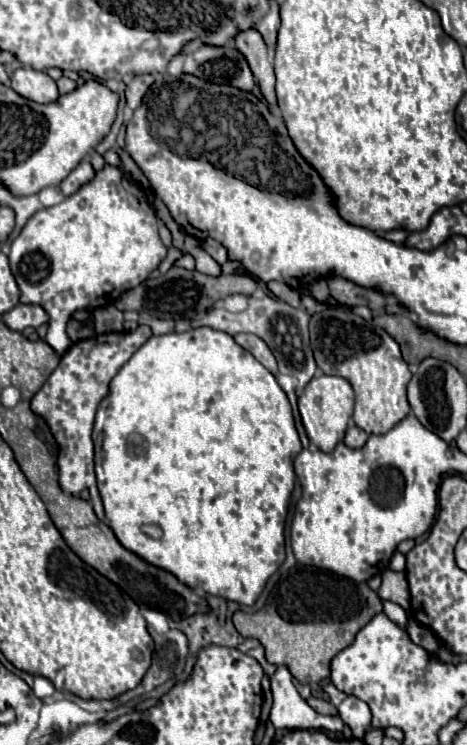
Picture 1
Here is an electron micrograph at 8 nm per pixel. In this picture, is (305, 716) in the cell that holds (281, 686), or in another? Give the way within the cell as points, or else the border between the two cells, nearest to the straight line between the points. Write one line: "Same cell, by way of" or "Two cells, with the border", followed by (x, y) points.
Same cell, by way of (287, 703)

